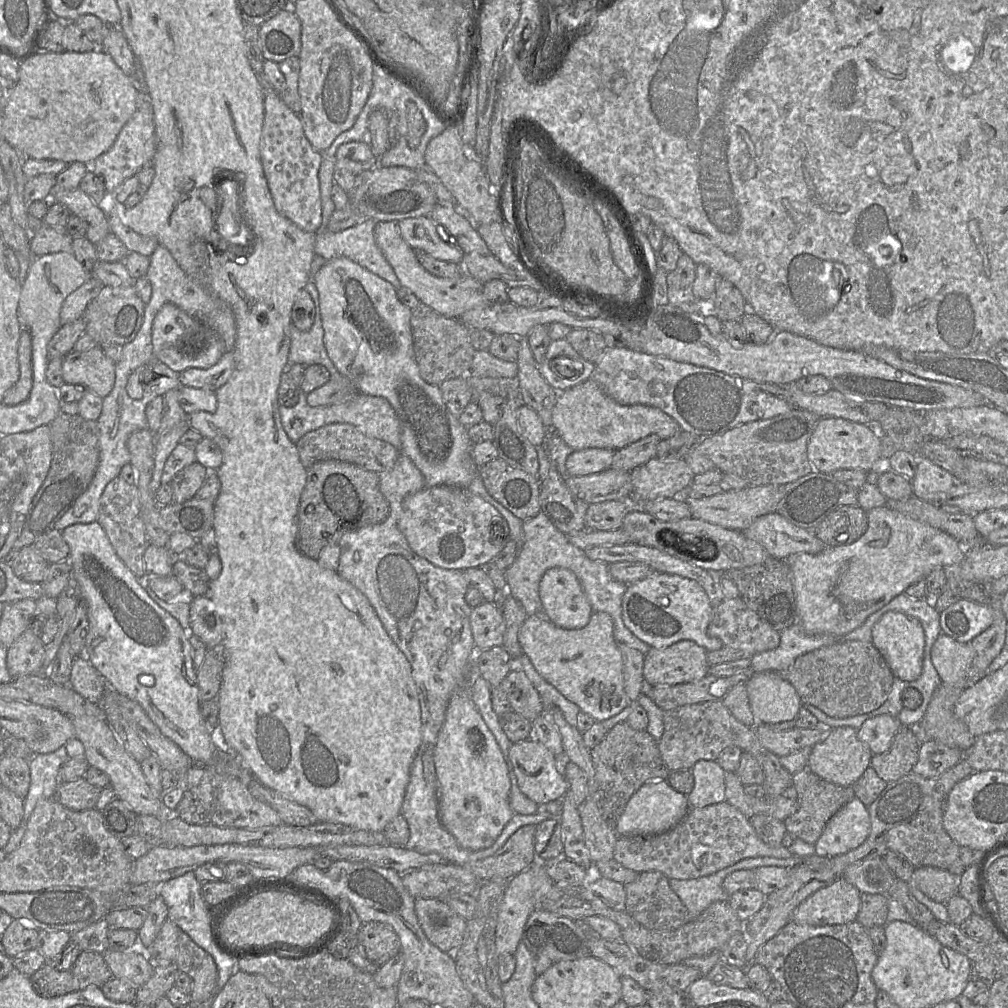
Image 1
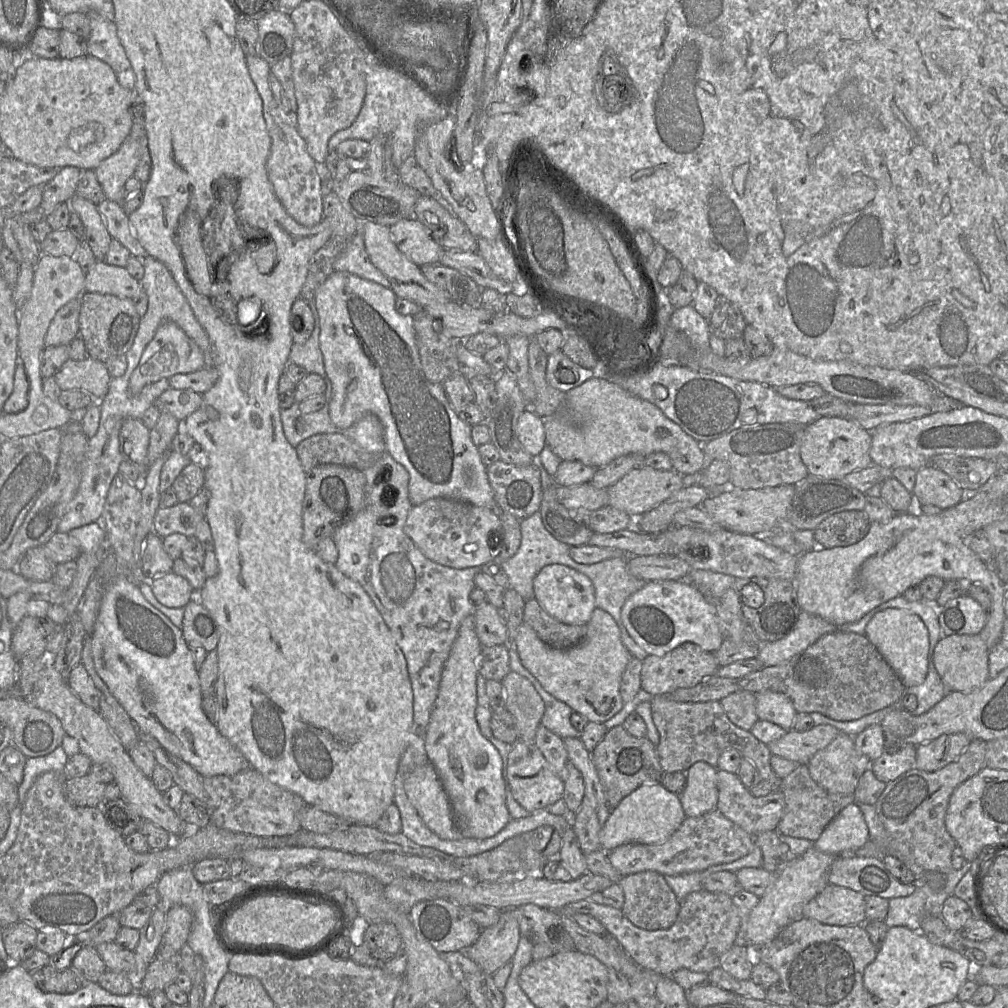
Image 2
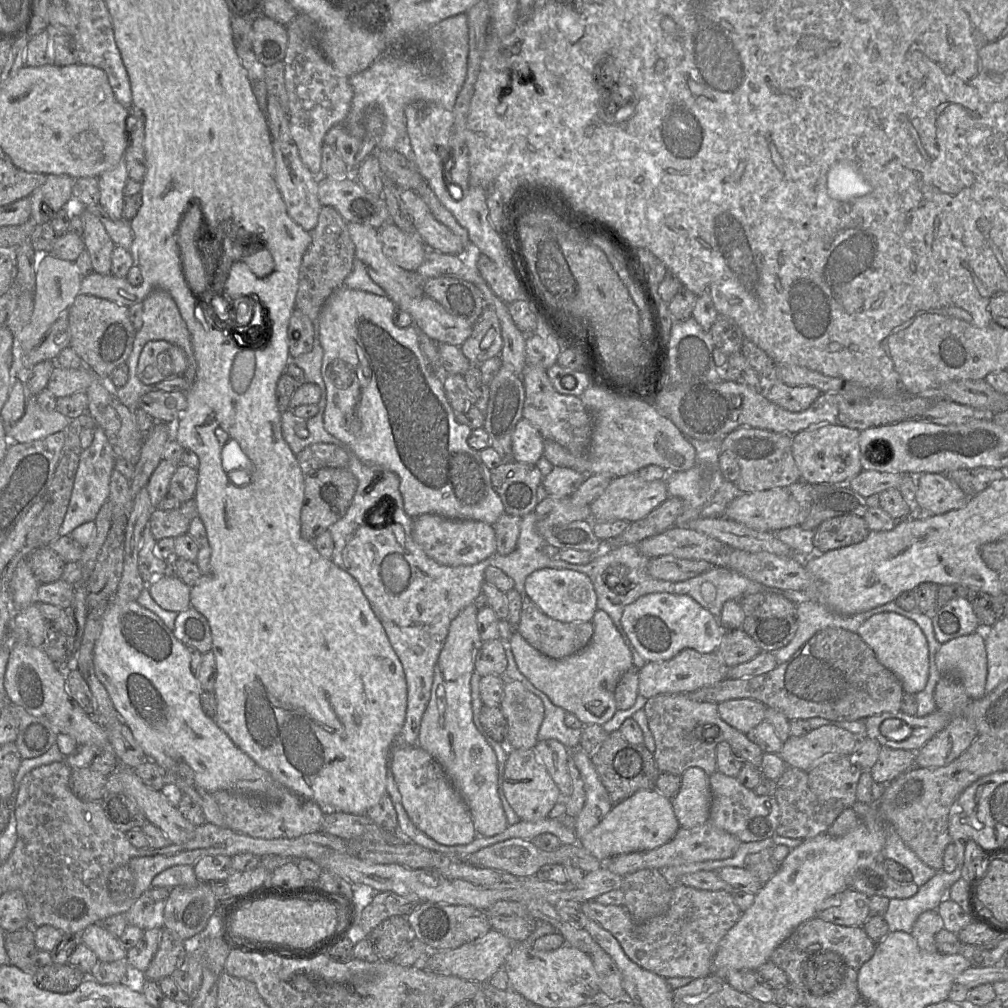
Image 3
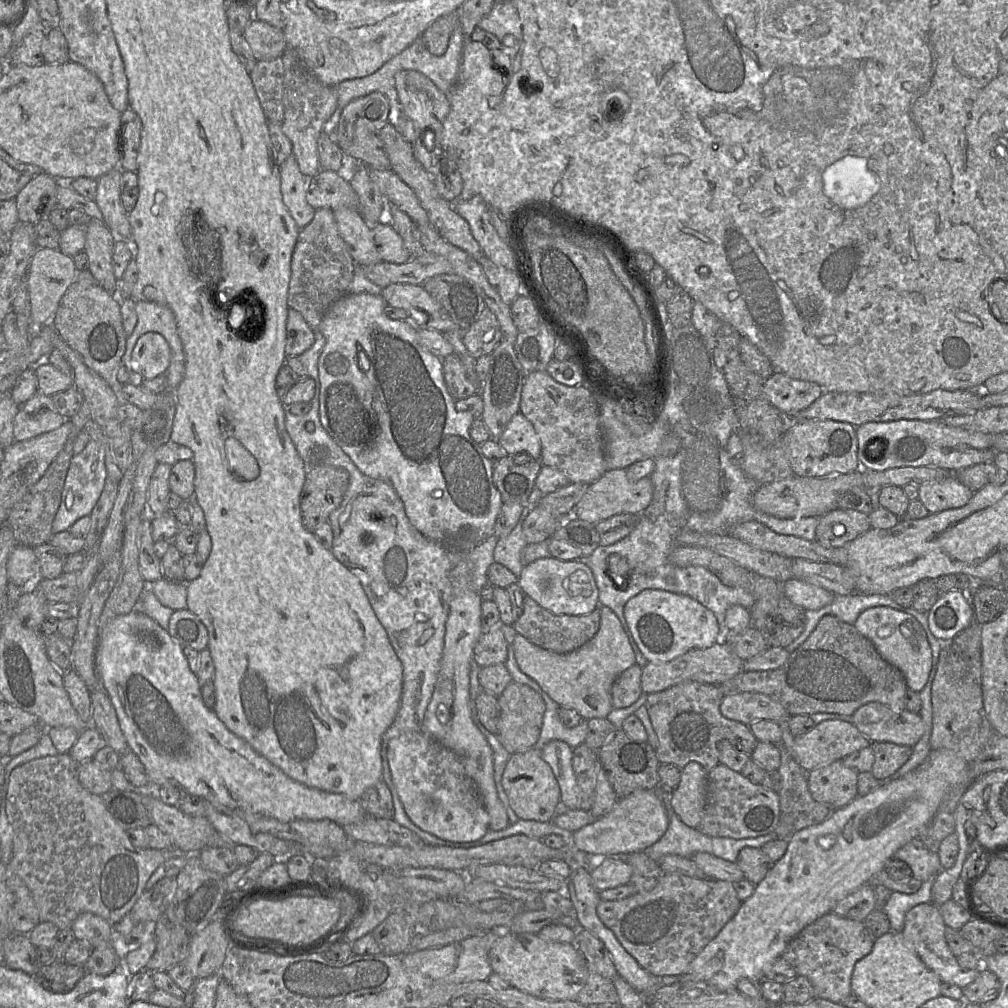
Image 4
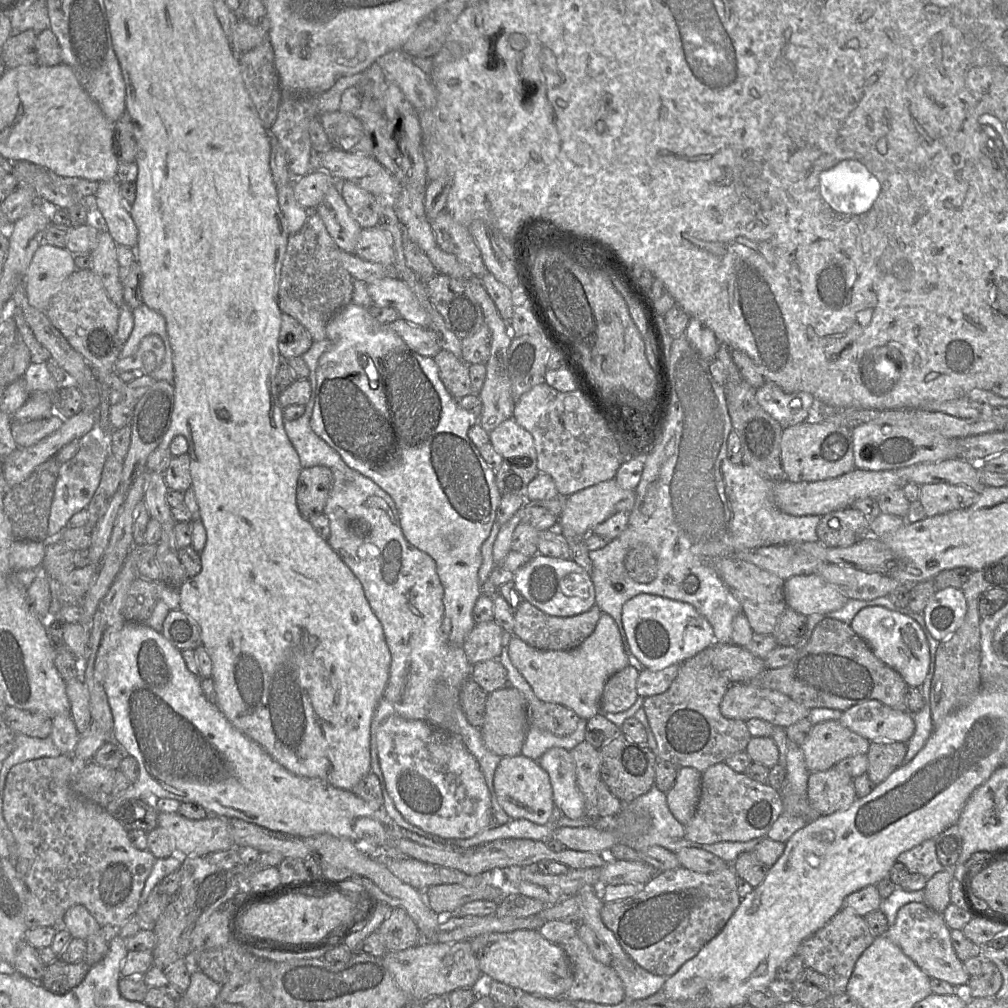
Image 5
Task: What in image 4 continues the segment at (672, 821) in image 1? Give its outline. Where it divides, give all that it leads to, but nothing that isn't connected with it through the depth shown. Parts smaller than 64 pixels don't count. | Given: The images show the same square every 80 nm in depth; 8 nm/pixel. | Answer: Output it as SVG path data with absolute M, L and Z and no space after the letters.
M638 790L619 798L606 815L573 832L571 844L596 860L644 851L666 832L669 820L657 790Z

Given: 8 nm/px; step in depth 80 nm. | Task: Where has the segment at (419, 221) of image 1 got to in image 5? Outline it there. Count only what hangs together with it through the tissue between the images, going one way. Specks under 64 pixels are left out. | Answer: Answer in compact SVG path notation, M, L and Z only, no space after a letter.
M380 226L362 229L354 254L370 262L392 266L394 262L392 235Z

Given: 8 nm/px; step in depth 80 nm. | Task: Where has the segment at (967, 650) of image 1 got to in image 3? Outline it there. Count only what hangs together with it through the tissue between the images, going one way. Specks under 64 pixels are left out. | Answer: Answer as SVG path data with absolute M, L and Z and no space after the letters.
M980 630L942 643L935 662L942 675L954 676L962 683L970 699L986 694L987 653Z

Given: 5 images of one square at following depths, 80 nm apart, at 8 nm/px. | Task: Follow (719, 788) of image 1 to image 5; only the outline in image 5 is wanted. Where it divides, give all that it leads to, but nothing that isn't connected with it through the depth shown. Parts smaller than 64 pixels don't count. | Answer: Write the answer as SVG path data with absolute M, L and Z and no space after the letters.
M692 767L678 768L673 787L667 792L667 804L673 816L683 825L693 817L699 800L702 773Z

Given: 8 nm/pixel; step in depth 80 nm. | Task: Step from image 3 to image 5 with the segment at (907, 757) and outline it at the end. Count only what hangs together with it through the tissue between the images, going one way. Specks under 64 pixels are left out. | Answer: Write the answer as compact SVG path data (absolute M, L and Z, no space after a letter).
M872 741L867 752L867 775L874 785L883 782L903 765L907 744L899 741Z

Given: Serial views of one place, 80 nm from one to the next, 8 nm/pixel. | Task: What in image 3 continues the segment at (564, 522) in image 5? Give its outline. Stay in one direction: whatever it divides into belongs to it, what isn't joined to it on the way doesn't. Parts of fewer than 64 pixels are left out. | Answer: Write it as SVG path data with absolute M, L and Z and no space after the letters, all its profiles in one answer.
M637 472L614 477L603 492L590 504L592 521L625 518L630 522L641 519L669 498L664 479L646 480Z

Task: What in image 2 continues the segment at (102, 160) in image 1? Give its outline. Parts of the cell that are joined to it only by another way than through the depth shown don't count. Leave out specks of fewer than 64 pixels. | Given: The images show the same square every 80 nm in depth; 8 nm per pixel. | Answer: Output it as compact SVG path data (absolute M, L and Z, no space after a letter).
M130 134L119 149L104 159L95 169L98 182L104 192L105 198L115 202L123 201L123 189L126 181L133 176L137 164L142 156L142 138L134 139Z

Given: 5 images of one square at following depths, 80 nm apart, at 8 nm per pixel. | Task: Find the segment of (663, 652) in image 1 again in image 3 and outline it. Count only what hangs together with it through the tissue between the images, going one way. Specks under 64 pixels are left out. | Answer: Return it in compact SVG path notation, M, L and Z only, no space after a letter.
M685 648L669 660L646 662L639 672L639 694L649 699L661 693L689 693L727 678L729 669L717 651L702 653Z

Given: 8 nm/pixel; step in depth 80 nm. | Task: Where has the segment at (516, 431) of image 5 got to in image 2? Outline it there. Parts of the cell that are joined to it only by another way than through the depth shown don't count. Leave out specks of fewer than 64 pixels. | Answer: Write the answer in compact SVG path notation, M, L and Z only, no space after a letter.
M526 408L518 419L517 435L524 449L537 457L545 447L544 419Z

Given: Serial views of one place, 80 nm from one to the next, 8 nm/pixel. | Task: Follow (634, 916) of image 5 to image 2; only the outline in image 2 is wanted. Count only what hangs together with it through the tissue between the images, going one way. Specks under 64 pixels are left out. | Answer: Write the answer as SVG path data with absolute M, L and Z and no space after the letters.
M701 890L692 892L680 901L674 924L666 929L647 930L634 925L621 909L584 899L564 906L559 912L568 916L588 914L599 920L606 932L614 937L630 958L641 968L670 976L679 969L709 974L721 966L721 961L741 937L744 916L730 896L721 892Z

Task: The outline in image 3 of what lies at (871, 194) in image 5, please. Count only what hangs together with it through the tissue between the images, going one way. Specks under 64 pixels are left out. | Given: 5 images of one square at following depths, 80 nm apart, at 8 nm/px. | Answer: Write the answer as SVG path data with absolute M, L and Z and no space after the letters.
M838 161L827 173L827 190L832 198L848 201L869 193L871 186L852 163Z

